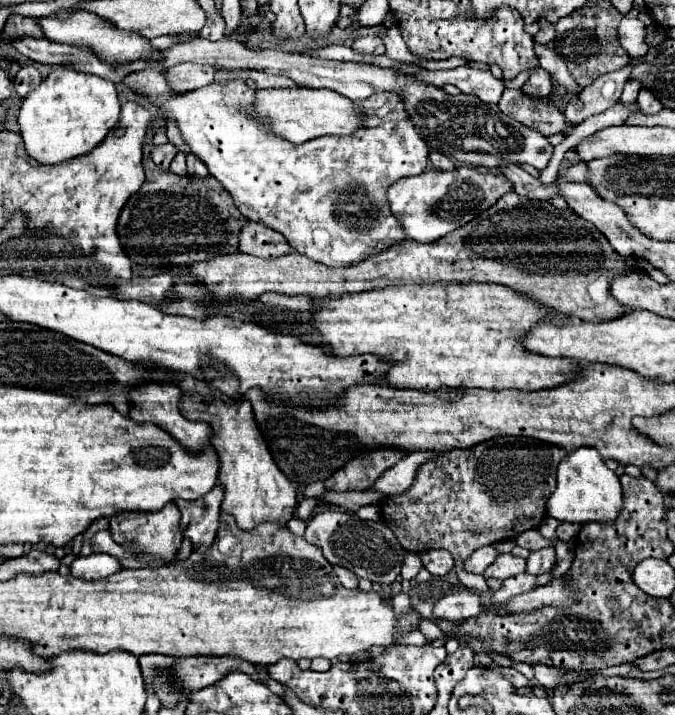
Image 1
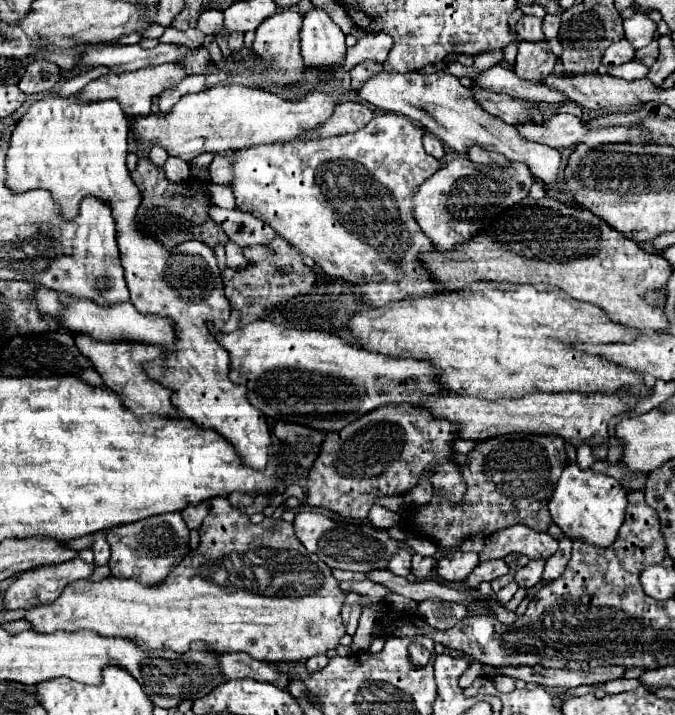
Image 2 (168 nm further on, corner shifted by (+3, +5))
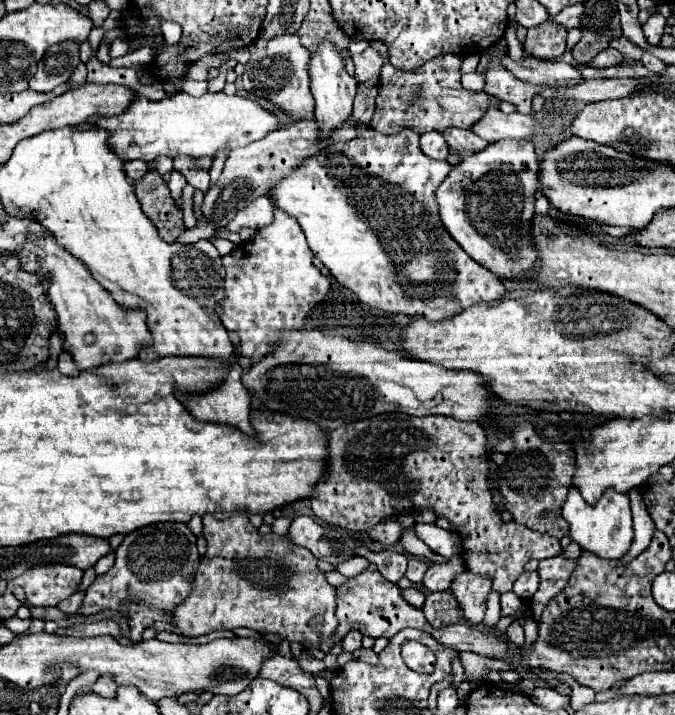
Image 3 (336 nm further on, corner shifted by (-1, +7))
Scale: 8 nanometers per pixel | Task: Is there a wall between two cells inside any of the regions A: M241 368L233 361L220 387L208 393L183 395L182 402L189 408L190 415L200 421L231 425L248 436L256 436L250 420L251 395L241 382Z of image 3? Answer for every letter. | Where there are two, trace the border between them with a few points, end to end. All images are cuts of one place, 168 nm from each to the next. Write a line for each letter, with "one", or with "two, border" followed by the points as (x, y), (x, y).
A: one

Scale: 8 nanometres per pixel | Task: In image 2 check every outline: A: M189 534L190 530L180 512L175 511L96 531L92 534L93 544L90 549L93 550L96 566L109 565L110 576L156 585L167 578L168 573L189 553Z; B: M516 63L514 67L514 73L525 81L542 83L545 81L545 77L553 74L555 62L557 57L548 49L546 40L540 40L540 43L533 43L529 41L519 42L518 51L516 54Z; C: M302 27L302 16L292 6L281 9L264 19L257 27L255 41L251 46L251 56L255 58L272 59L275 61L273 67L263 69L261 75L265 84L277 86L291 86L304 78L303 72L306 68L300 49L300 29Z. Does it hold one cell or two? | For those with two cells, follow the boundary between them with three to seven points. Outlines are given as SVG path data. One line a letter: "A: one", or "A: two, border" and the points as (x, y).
A: two, border (106, 530), (105, 539), (110, 550), (108, 563)
B: one
C: one

